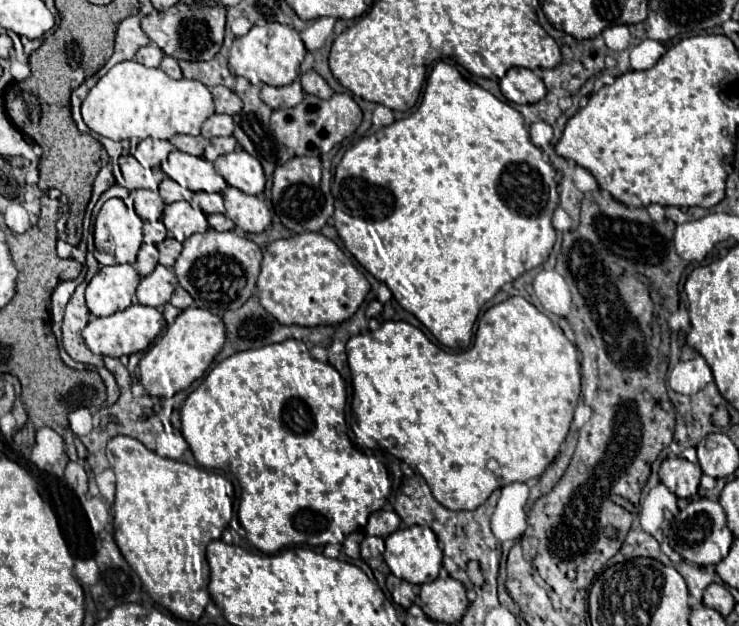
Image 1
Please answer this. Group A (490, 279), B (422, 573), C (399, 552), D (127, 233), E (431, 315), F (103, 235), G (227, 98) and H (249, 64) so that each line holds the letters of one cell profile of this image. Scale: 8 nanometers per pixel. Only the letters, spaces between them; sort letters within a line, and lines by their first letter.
A E
B C
D F
G
H

